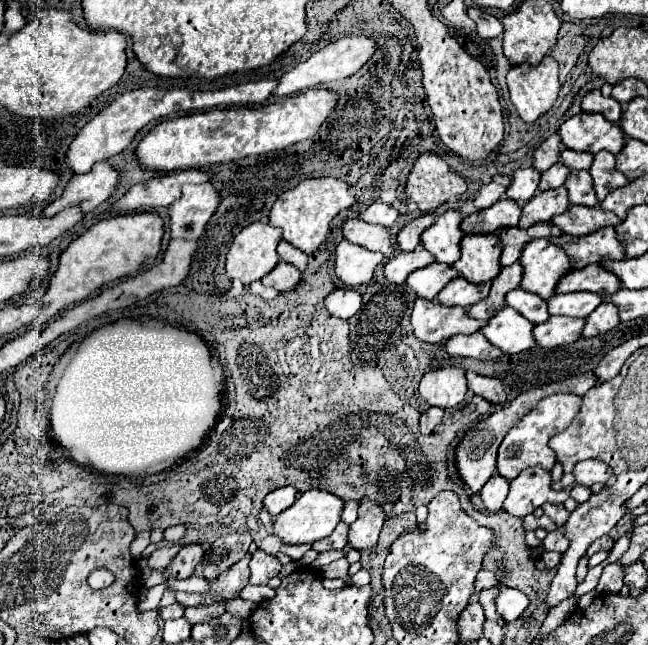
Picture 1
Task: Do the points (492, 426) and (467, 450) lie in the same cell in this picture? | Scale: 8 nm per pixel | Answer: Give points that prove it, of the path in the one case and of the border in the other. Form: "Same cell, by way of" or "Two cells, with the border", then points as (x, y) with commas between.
Same cell, by way of (480, 434)

